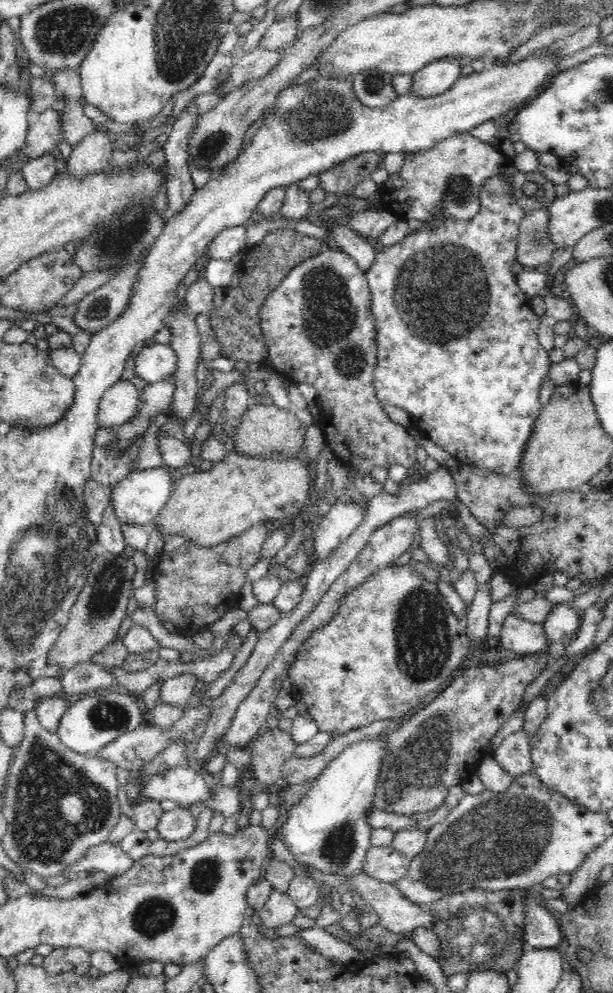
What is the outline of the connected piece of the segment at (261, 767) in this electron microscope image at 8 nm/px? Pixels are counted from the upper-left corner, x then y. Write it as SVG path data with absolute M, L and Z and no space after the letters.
M274 724L267 726L249 747L252 756L250 767L256 781L262 785L262 790L276 784L282 777L281 768L284 762L295 756L297 748L290 732L282 731Z

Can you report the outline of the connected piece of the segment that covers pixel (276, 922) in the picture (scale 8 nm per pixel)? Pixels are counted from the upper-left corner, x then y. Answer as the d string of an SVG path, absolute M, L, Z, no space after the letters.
M274 889L258 915L264 926L268 928L280 928L284 924L292 924L297 911L298 908L295 902L287 893Z

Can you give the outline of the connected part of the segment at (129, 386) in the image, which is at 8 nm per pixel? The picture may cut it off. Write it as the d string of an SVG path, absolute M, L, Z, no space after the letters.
M120 379L102 396L98 412L98 429L121 426L141 406L140 392L130 381Z

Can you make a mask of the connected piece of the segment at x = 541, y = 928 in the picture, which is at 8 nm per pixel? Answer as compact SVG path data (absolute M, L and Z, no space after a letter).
M538 897L522 898L525 905L524 950L556 948L563 934L557 915L538 903Z

